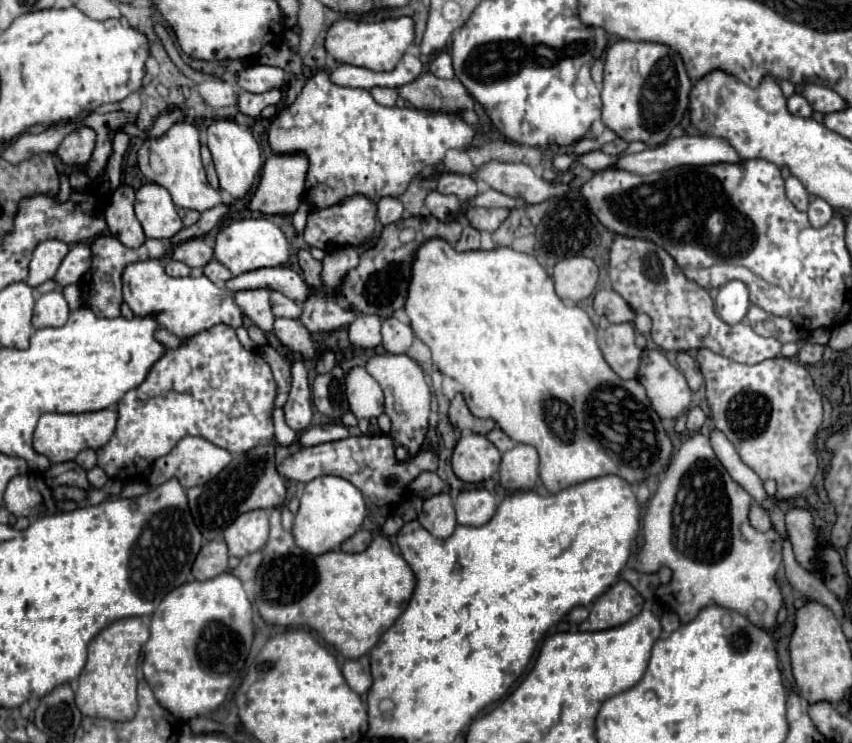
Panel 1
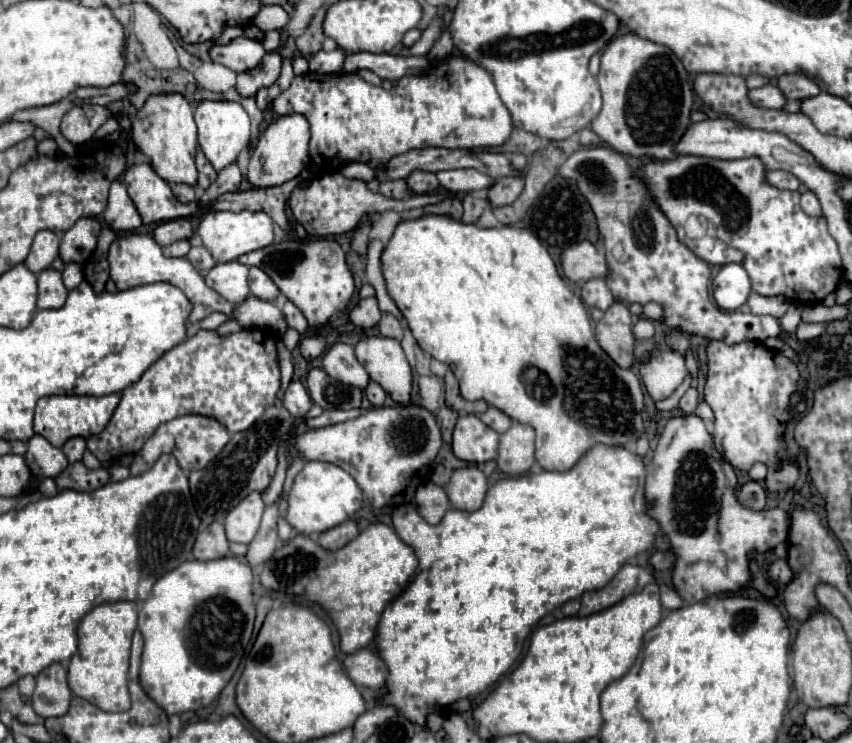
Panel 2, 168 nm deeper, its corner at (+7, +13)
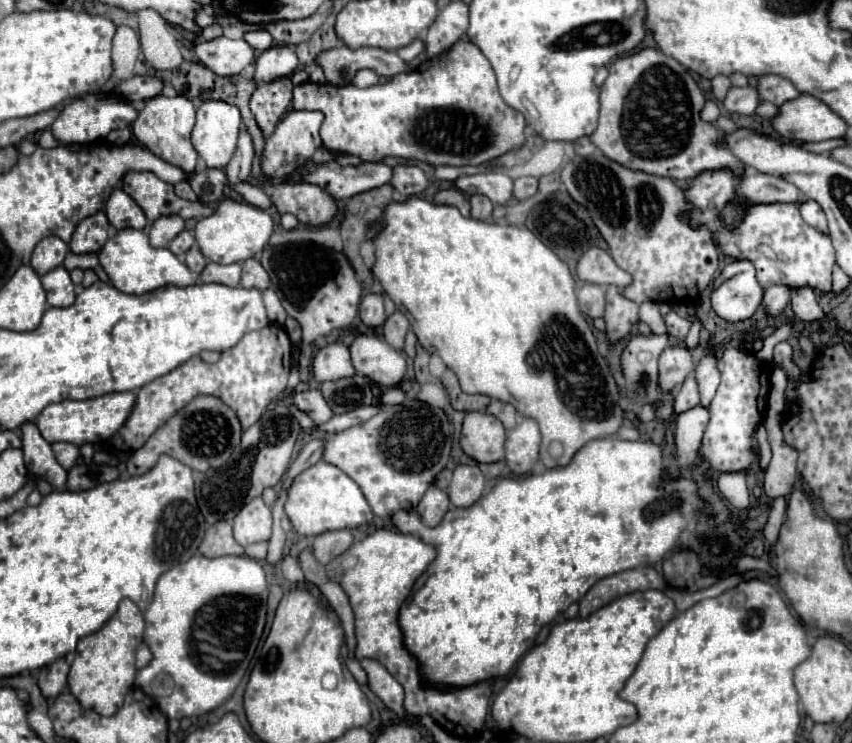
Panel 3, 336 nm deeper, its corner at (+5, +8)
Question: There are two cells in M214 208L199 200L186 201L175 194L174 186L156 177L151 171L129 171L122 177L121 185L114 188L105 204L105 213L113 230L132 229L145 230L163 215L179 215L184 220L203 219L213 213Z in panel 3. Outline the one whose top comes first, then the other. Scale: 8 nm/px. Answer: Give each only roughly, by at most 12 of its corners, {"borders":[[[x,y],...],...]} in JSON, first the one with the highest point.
{"borders":[[[129,171],[120,186],[148,225],[163,215],[199,220],[214,211],[177,196],[151,171]],[[121,186],[105,204],[113,230],[145,230],[145,213]]]}

